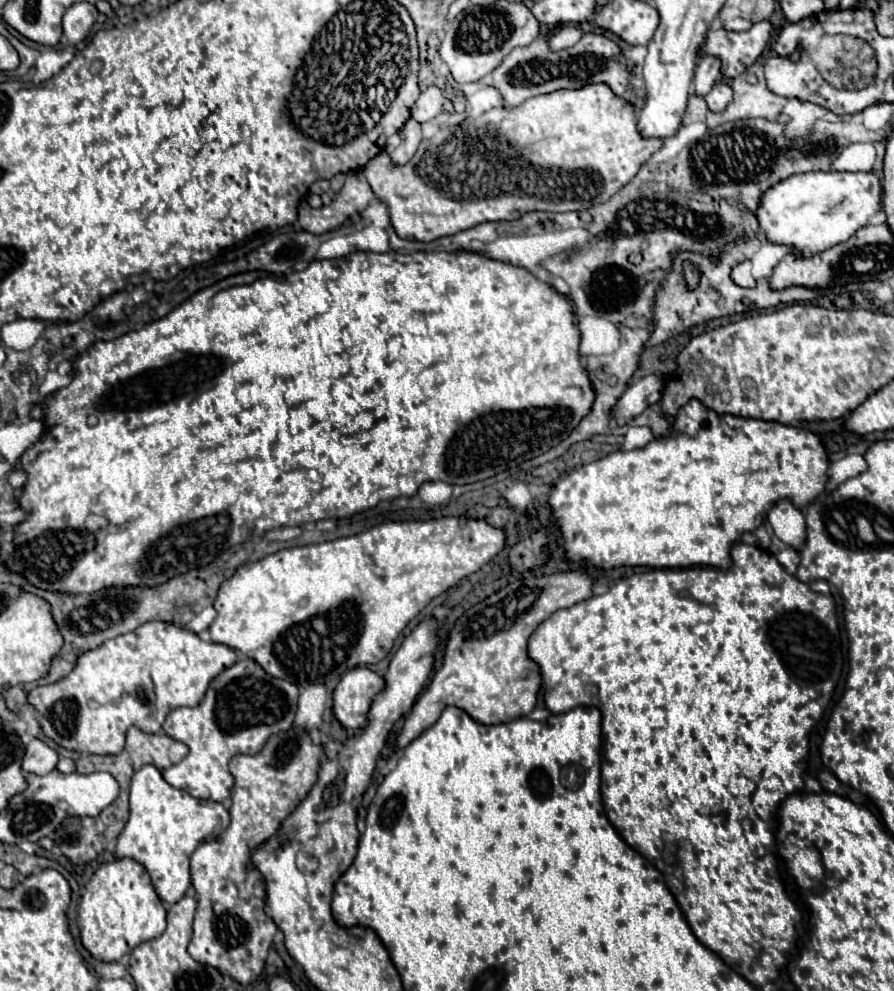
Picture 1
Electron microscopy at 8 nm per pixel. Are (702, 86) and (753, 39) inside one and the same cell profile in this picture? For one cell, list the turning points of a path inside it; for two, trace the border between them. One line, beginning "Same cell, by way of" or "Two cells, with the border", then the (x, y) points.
Two cells, with the border (703, 53), (714, 55), (716, 58), (720, 59), (720, 62), (722, 63), (722, 77)

